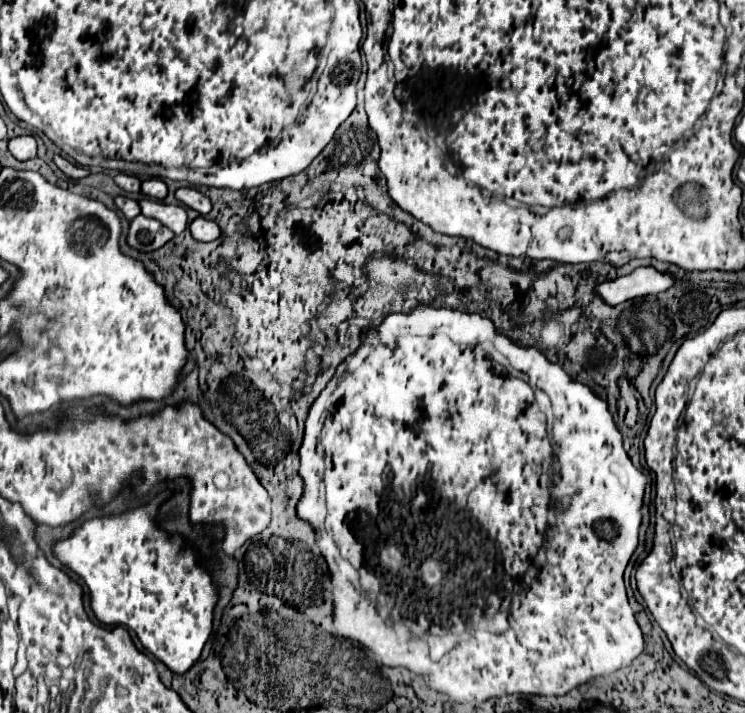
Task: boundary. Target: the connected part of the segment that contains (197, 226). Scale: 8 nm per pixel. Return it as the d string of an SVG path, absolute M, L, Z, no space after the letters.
M203 216L195 218L191 224L189 224L189 230L193 234L195 240L199 242L213 242L217 238L221 238L221 228L213 222L213 220L207 220Z

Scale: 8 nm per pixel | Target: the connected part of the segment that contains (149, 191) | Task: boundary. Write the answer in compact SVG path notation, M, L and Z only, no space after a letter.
M151 178L151 180L145 180L141 184L141 192L147 194L149 198L157 198L157 200L163 200L167 196L167 186L163 180L159 178Z

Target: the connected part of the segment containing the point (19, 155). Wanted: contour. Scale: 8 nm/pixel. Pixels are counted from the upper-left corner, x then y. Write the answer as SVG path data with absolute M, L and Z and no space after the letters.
M31 134L27 136L19 136L9 140L9 152L17 158L17 160L31 160L37 156L37 142Z

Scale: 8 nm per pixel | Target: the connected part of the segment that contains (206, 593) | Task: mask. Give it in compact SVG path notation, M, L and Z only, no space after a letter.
M161 494L155 502L149 502L149 506L135 508L121 516L87 520L69 540L63 540L55 546L55 556L85 580L91 594L91 608L101 622L113 626L123 624L135 630L141 644L155 654L155 658L165 662L173 672L183 674L197 662L211 634L217 592L205 568L197 564L199 556L191 548L185 548L179 536L169 538L155 526L153 518L157 504L163 498L165 494Z

